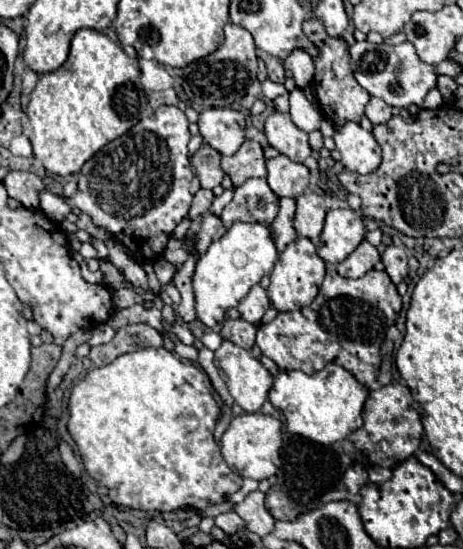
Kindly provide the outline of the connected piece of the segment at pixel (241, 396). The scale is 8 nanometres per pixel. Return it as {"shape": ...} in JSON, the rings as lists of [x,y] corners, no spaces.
{"shape":[[[231,341],[221,343],[215,351],[215,361],[235,403],[247,413],[261,411],[267,401],[267,393],[273,387],[273,377],[261,361]]]}

